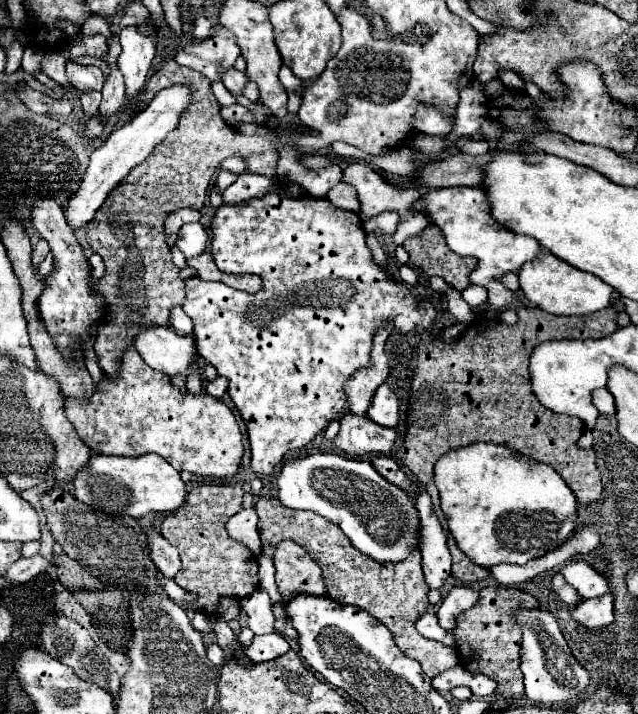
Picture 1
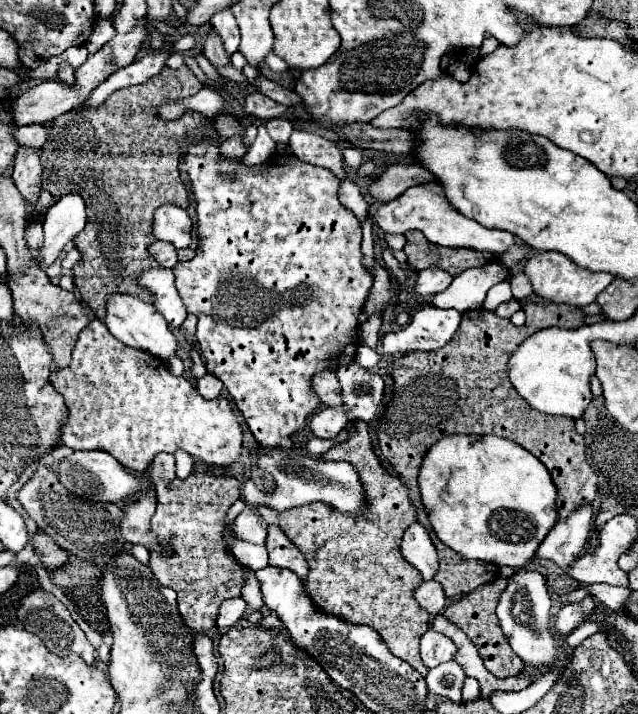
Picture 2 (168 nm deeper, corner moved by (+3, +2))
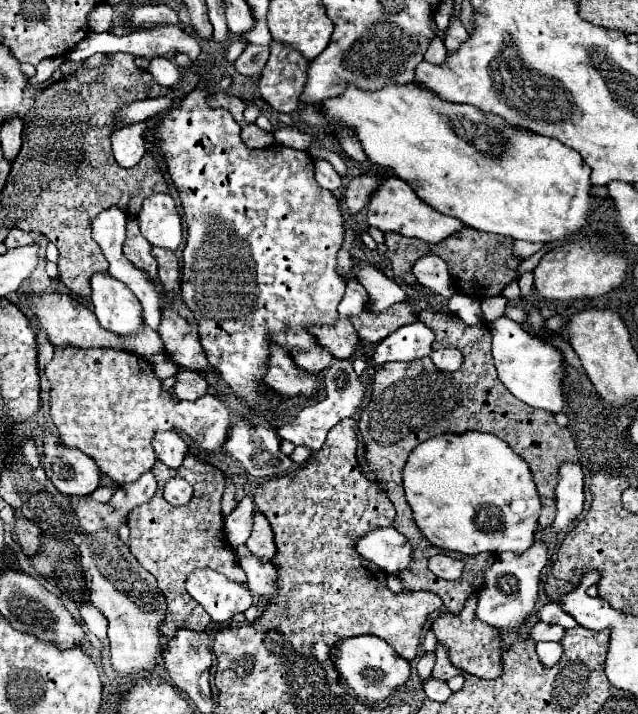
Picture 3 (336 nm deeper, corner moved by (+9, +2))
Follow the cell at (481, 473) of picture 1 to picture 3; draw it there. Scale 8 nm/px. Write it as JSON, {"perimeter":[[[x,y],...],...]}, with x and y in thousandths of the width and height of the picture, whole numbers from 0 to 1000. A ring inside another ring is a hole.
{"perimeter":[[[734,604],[724,609],[696,606],[674,612],[643,634],[630,668],[636,702],[646,710],[649,730],[680,766],[727,777],[749,777],[755,772],[806,772],[809,777],[818,777],[837,761],[850,707],[831,651],[777,609]]]}

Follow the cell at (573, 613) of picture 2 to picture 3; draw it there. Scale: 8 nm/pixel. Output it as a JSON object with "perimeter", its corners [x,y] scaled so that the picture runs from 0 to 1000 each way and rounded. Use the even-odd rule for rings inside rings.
{"perimeter":[[[843,870],[831,887],[831,892],[837,898],[878,898],[884,892],[884,878],[878,875],[865,875],[865,873],[853,873],[853,870]]]}

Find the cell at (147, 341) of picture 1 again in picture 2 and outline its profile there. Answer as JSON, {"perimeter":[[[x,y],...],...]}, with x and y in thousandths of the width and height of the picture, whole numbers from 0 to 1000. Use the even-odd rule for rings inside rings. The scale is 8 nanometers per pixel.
{"perimeter":[[[176,410],[166,422],[166,444],[163,444],[163,455],[169,458],[169,464],[191,478],[201,486],[229,492],[248,503],[263,503],[276,494],[276,475],[270,469],[270,464],[260,458],[260,450],[254,447],[254,441],[248,441],[248,433],[210,413],[194,413],[194,410]]]}

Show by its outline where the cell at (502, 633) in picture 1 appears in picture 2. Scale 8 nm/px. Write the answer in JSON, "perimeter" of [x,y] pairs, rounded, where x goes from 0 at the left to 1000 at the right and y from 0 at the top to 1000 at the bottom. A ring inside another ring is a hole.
{"perimeter":[[[784,808],[774,817],[765,817],[762,822],[749,822],[749,828],[740,828],[737,833],[708,845],[696,856],[699,867],[715,873],[730,887],[730,892],[746,903],[746,909],[749,909],[749,915],[759,926],[759,934],[781,951],[812,945],[821,937],[821,926],[803,912],[803,906],[793,898],[787,881],[781,878],[781,864],[774,861],[774,850],[781,847],[781,833],[787,831],[787,822],[793,822],[793,811]]]}

